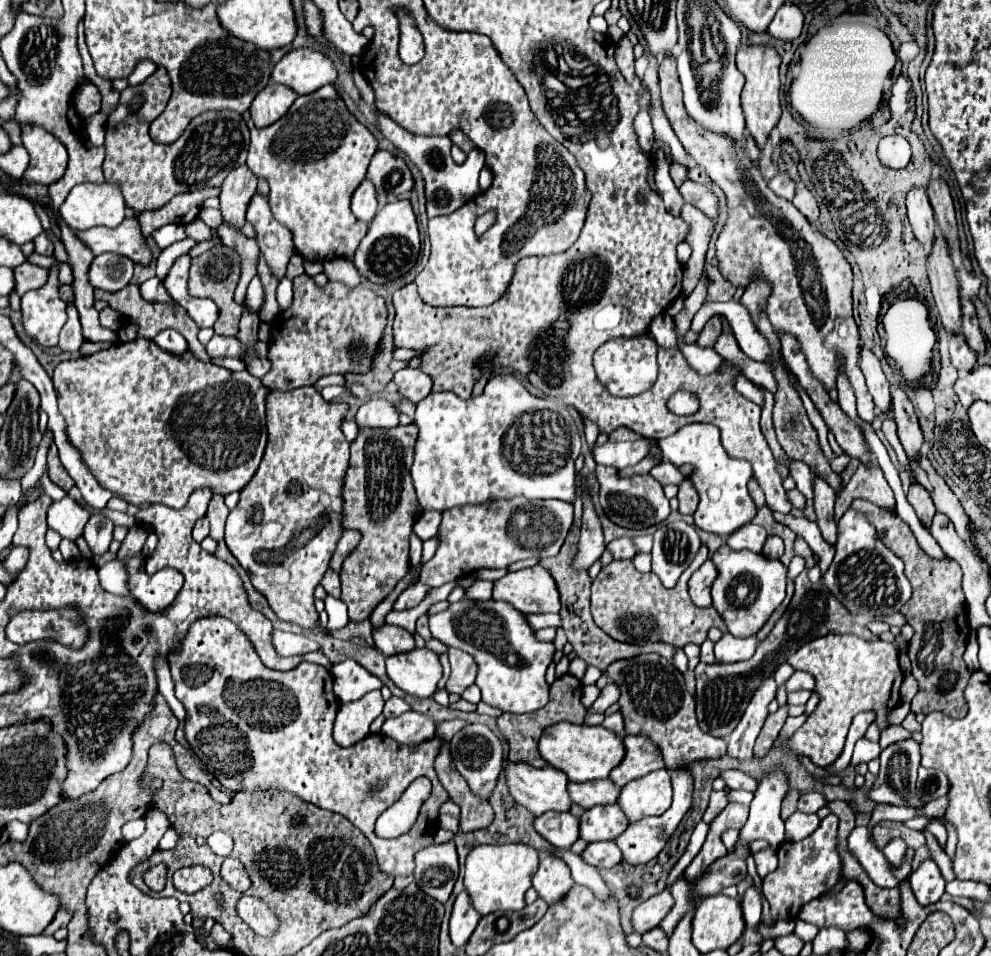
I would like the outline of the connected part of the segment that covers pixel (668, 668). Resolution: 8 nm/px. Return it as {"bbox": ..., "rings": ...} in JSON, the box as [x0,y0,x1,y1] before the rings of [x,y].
{"bbox":[605,653,727,771],"rings":[[[651,653],[651,655],[639,655],[637,659],[625,659],[625,661],[615,661],[605,673],[611,683],[617,683],[621,689],[621,715],[625,719],[625,731],[631,733],[643,733],[651,735],[651,739],[659,745],[663,751],[663,759],[669,771],[677,767],[689,767],[697,759],[715,759],[721,757],[727,751],[727,743],[723,739],[715,739],[707,733],[703,733],[697,725],[695,717],[695,699],[691,693],[685,689],[685,679],[683,675],[673,667],[673,663],[667,663],[667,659]]]}

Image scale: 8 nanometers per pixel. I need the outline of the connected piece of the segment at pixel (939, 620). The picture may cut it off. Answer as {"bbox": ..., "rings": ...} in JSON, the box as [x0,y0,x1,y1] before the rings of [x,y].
{"bbox":[851,499,971,719],"rings":[[[857,499],[851,507],[863,513],[869,523],[875,525],[879,539],[889,547],[903,563],[905,575],[913,585],[911,599],[901,607],[901,613],[907,617],[907,623],[915,629],[913,639],[909,641],[909,659],[911,673],[919,683],[919,691],[911,701],[913,713],[931,713],[941,711],[949,717],[961,719],[967,713],[967,703],[963,689],[971,677],[963,661],[963,651],[971,633],[965,613],[965,595],[961,589],[961,571],[953,559],[933,559],[917,543],[909,525],[901,521],[893,511],[881,509],[869,501]]]}

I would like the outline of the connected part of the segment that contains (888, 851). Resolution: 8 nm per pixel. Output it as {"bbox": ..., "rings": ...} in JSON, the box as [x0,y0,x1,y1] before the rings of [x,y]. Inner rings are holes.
{"bbox":[885,839,907,867],"rings":[[[893,839],[887,847],[885,847],[885,857],[891,861],[891,865],[898,867],[907,851],[907,845],[903,841],[897,841]]]}

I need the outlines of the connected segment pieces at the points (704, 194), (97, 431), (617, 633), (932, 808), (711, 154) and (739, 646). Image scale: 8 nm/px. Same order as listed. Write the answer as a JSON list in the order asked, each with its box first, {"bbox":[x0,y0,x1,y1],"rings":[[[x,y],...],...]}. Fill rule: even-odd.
[{"bbox":[679,181,719,219],"rings":[[[685,181],[685,183],[681,185],[679,193],[683,195],[683,199],[685,199],[687,203],[699,207],[699,209],[701,209],[705,215],[709,215],[711,219],[717,217],[717,213],[719,213],[717,197],[715,197],[715,193],[713,193],[709,187],[705,187],[705,185],[701,185],[701,183],[695,183],[695,181]]]},{"bbox":[52,337,269,509],"rings":[[[137,337],[135,341],[117,343],[105,351],[93,353],[89,357],[61,361],[55,367],[52,381],[55,385],[55,391],[57,391],[57,399],[59,399],[59,411],[67,421],[69,441],[81,451],[83,461],[87,463],[87,467],[91,469],[91,473],[95,475],[99,485],[109,489],[111,493],[121,495],[131,505],[163,503],[171,509],[181,509],[187,503],[189,495],[195,489],[205,487],[205,485],[211,485],[215,489],[215,493],[221,493],[221,495],[227,495],[231,491],[241,491],[241,487],[245,487],[247,481],[251,481],[251,475],[259,467],[259,459],[263,457],[263,447],[267,443],[267,429],[265,429],[263,419],[265,419],[265,397],[267,397],[269,389],[265,389],[261,385],[261,381],[257,377],[249,375],[247,371],[233,373],[233,371],[227,371],[227,369],[217,367],[213,363],[203,363],[189,349],[183,355],[173,355],[173,353],[167,353],[161,347],[157,347],[151,339]],[[87,367],[93,367],[93,371],[89,373]]]},{"bbox":[591,545,727,647],"rings":[[[701,545],[695,561],[683,571],[679,583],[673,589],[665,589],[655,573],[639,573],[631,559],[615,559],[605,565],[591,585],[591,615],[599,629],[609,637],[631,643],[669,643],[673,647],[685,647],[687,643],[701,645],[707,639],[711,627],[727,631],[721,615],[715,607],[697,607],[689,599],[687,581],[707,561],[707,547]]]},{"bbox":[923,797,949,817],"rings":[[[939,797],[939,799],[933,799],[931,803],[925,805],[923,809],[923,817],[943,817],[945,811],[947,811],[947,805],[949,805],[949,799],[947,797]]]},{"bbox":[659,55,875,423],"rings":[[[665,55],[659,65],[659,87],[663,111],[675,135],[695,163],[725,191],[729,201],[729,221],[717,239],[719,271],[735,287],[747,287],[753,275],[767,279],[773,285],[771,299],[767,301],[767,317],[775,331],[781,329],[799,339],[813,375],[827,389],[835,387],[839,359],[843,357],[843,369],[847,371],[857,397],[857,415],[861,421],[873,423],[875,403],[857,365],[859,331],[851,313],[853,275],[843,251],[813,229],[791,201],[777,197],[769,189],[761,171],[745,155],[743,147],[725,135],[701,127],[687,115],[673,55]]]},{"bbox":[715,633,757,663],"rings":[[[725,633],[717,643],[715,643],[715,657],[719,663],[737,663],[745,661],[755,653],[757,647],[757,637],[733,637],[731,633]]]}]

